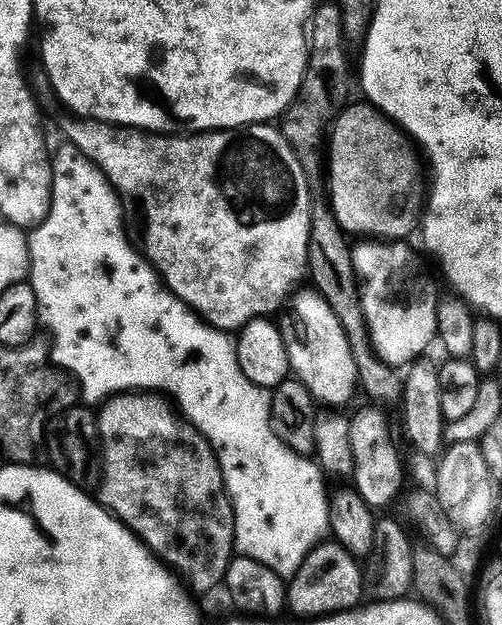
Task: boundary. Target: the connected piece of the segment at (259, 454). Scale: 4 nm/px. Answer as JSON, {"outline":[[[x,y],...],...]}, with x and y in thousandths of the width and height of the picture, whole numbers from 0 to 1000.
{"outline":[[[124,229],[124,234],[116,240],[106,240],[104,256],[100,259],[104,267],[104,306],[100,307],[100,330],[96,331],[96,344],[86,350],[86,354],[76,355],[74,360],[66,362],[56,373],[56,390],[60,395],[60,434],[56,438],[56,454],[64,459],[64,466],[72,472],[72,485],[76,486],[76,512],[86,522],[96,520],[100,523],[104,544],[100,546],[100,576],[118,590],[131,592],[149,610],[155,611],[159,618],[159,635],[165,643],[187,645],[179,642],[189,642],[189,645],[201,645],[227,634],[229,629],[255,629],[261,626],[305,626],[317,632],[329,632],[345,646],[351,650],[353,659],[361,666],[369,667],[388,686],[394,686],[406,698],[410,704],[426,714],[434,726],[434,746],[442,750],[442,773],[454,794],[458,794],[458,808],[466,814],[466,877],[476,886],[498,890],[530,907],[538,907],[550,920],[562,923],[564,926],[576,926],[586,922],[590,912],[598,907],[598,901],[606,901],[606,894],[614,888],[614,882],[622,882],[622,875],[631,872],[635,866],[643,864],[651,858],[653,842],[657,838],[657,795],[653,794],[653,782],[649,789],[649,770],[651,765],[645,762],[641,750],[635,746],[631,736],[620,734],[616,738],[616,730],[610,725],[592,725],[582,722],[582,715],[568,712],[558,702],[558,696],[550,696],[546,688],[546,678],[538,675],[538,632],[540,624],[530,622],[522,616],[512,616],[502,613],[502,606],[494,606],[494,600],[486,600],[486,594],[478,594],[478,574],[470,568],[470,546],[456,531],[438,528],[428,523],[428,520],[416,520],[412,514],[402,512],[392,501],[386,499],[378,490],[369,488],[343,464],[331,459],[329,450],[317,443],[315,435],[307,430],[307,426],[291,416],[289,410],[273,397],[267,398],[259,394],[259,386],[251,381],[251,366],[243,362],[243,328],[245,323],[239,320],[237,310],[231,307],[225,296],[219,294],[209,280],[195,272],[191,266],[169,248],[161,245],[147,232],[137,229]]]}

